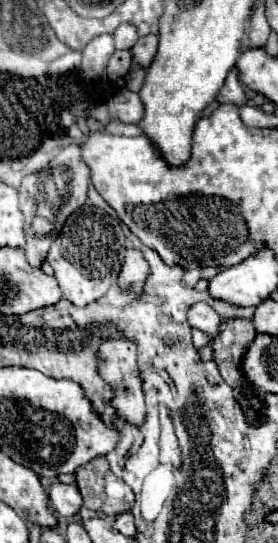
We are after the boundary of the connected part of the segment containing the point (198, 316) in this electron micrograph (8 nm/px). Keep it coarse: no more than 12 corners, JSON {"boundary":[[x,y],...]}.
{"boundary":[[195,303],[187,311],[191,327],[217,335],[221,317],[207,305]]}

